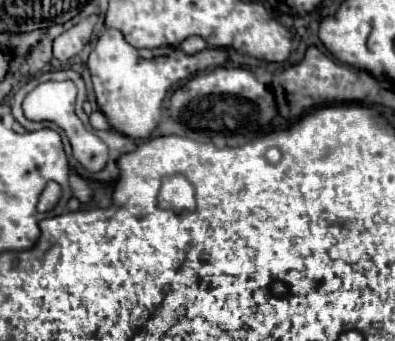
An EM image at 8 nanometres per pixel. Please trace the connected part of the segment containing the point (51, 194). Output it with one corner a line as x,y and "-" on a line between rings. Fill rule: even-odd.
51,181
51,183
43,189
43,193
41,193
39,203
37,203
37,209
39,209
39,211
51,211
51,209
57,205
59,197
61,197
61,187

